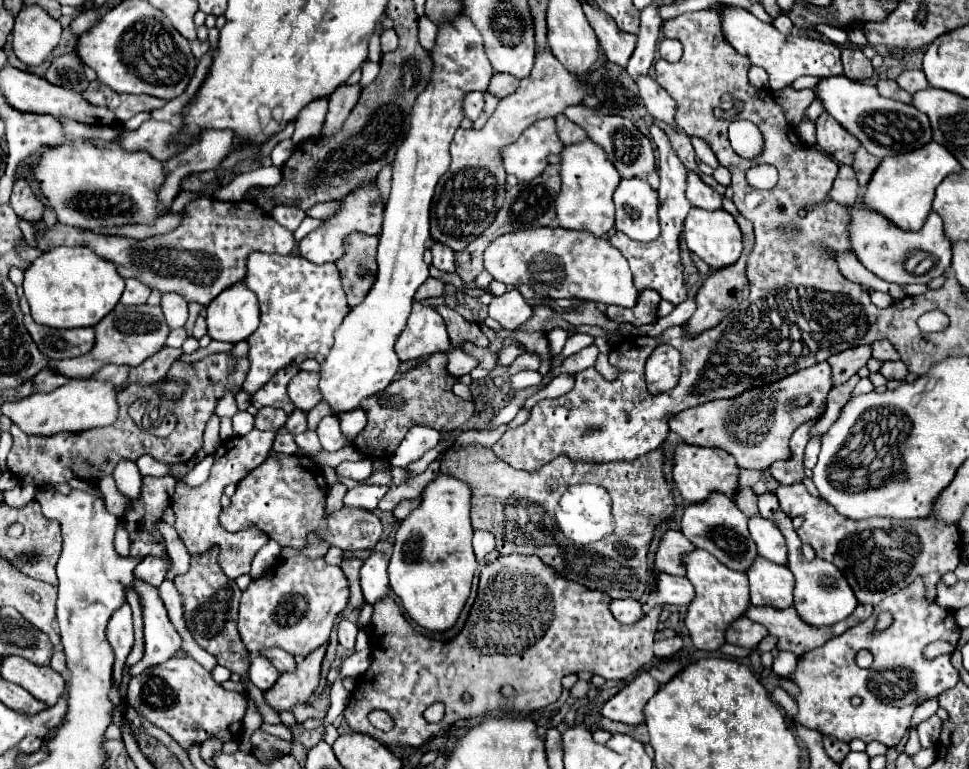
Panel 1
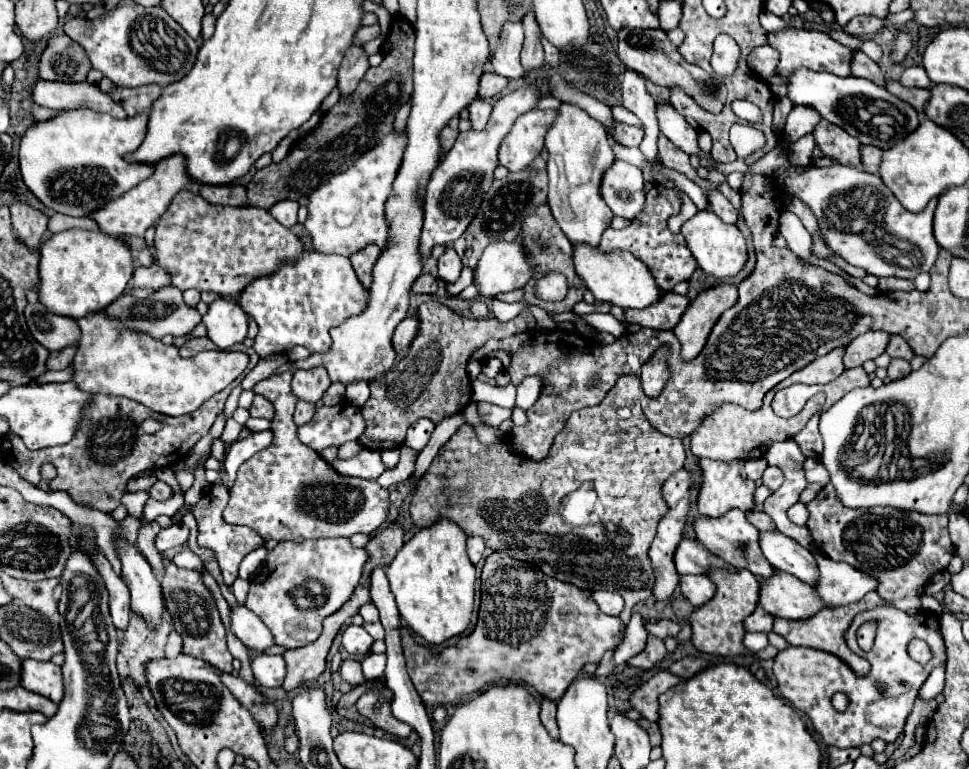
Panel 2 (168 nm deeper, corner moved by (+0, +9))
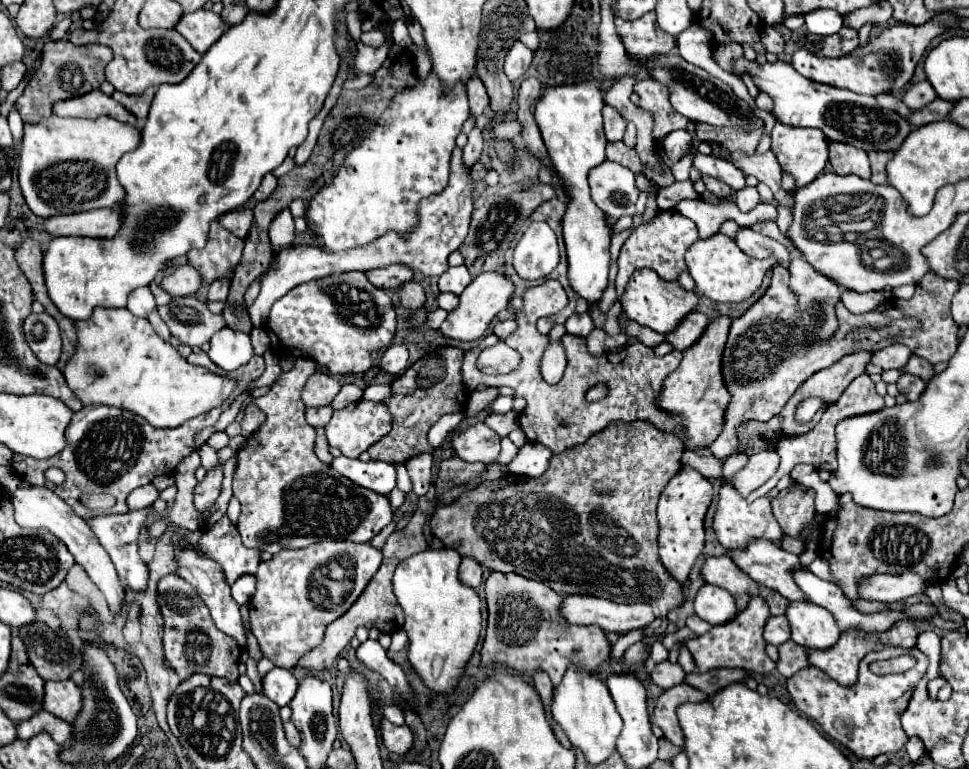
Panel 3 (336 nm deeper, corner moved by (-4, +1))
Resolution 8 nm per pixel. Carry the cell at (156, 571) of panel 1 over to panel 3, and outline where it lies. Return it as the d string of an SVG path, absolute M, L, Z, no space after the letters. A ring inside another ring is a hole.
M227 515L201 529L197 553L217 561L223 567L229 585L233 585L243 573L255 573L261 563L261 551L243 545L237 527L229 521Z

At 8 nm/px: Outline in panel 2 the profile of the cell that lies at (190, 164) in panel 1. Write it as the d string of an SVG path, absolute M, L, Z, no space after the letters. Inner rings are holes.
M173 155L165 161L161 161L155 167L155 171L149 179L141 181L137 187L133 187L125 195L105 203L97 211L89 213L87 217L93 219L99 225L99 229L107 235L137 235L137 237L143 237L145 231L167 211L167 205L171 203L175 193L179 193L181 189L185 189L189 185L191 185L191 181L189 181L187 171L185 171L185 159L181 155Z

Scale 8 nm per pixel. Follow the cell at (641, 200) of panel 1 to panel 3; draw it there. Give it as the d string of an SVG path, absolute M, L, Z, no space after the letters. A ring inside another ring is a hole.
M605 161L589 173L591 199L611 219L635 215L635 203L639 189L635 185L635 173L619 163Z

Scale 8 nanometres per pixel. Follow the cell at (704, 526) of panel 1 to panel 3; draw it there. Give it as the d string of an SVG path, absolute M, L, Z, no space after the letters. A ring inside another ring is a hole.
M749 541L745 549L727 551L727 557L743 569L753 581L779 591L789 601L807 599L803 591L795 585L791 577L791 569L799 567L799 559L793 553L783 551L779 545L771 541Z

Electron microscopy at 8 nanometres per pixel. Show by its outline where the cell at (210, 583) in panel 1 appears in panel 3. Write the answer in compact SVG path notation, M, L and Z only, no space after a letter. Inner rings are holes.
M171 573L159 581L157 589L157 603L165 619L163 647L169 667L175 669L181 679L187 679L193 673L207 673L223 677L227 681L237 681L241 647L231 637L215 629L215 623L211 621L211 615L207 613L203 599L195 593L195 587L187 585L187 581L183 581L183 577L179 577L177 573Z

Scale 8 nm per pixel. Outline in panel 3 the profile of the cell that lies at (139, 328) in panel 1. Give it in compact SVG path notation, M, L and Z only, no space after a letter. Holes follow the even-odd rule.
M179 297L157 309L171 335L189 347L201 347L213 333L225 327L223 317L213 315L207 305L195 297Z

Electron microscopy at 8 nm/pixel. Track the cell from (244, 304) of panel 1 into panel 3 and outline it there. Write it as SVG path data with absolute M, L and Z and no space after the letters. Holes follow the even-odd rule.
M223 327L211 337L211 349L207 351L213 363L217 363L225 373L235 371L253 357L251 339L243 331Z

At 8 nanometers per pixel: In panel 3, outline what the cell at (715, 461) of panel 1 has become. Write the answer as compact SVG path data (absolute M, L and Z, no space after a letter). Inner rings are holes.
M723 481L721 487L719 487L719 501L717 501L715 517L713 517L713 529L717 533L719 543L725 549L741 549L741 547L747 545L749 539L755 539L755 537L757 539L769 539L773 543L777 543L783 537L783 531L779 529L773 513L771 513L771 501L769 501L769 497L759 497L753 503L749 503L727 481Z

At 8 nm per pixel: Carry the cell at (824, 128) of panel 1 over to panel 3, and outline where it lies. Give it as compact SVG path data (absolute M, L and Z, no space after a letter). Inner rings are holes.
M829 141L829 163L839 175L859 175L861 179L871 177L869 159L863 149L855 149L853 145L843 145L841 141Z

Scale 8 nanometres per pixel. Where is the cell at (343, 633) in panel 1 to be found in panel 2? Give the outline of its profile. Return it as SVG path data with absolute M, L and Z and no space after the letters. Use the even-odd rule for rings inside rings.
M349 625L343 633L343 647L353 653L353 655L367 655L371 651L371 645L373 645L373 637L363 629L363 627L357 627L357 625Z

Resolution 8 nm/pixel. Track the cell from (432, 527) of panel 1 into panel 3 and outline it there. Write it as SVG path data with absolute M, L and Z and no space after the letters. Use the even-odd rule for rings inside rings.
M427 549L403 561L393 575L393 591L405 613L409 663L437 693L453 691L481 631L481 599L475 589L459 581L459 563L461 555L453 549Z

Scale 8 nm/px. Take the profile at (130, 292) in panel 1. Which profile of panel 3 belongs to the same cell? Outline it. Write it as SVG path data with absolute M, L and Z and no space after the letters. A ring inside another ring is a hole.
M185 265L163 277L159 287L167 291L171 297L185 297L185 295L193 295L201 287L201 277L193 267Z

